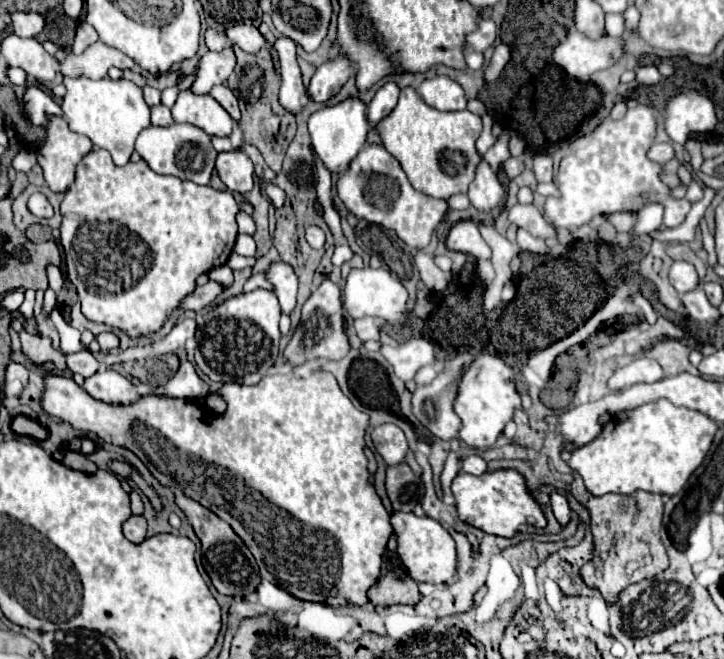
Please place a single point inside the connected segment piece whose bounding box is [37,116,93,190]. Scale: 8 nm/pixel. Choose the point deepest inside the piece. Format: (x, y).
(62, 151)

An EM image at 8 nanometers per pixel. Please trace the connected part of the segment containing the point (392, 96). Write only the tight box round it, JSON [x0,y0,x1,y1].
[367,82,399,144]

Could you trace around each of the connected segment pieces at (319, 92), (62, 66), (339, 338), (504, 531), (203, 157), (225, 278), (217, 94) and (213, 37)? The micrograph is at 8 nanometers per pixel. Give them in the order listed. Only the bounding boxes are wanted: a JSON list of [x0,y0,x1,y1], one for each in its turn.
[[309,52,353,102],[59,42,135,80],[283,280,351,366],[451,470,547,538],[135,124,217,184],[209,264,233,288],[209,84,241,122],[205,28,227,52]]

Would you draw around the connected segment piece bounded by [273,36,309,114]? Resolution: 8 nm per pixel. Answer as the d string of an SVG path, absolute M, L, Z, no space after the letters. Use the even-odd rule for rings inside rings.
M279 38L275 44L275 50L281 60L281 90L279 90L279 102L285 110L297 114L303 110L301 100L309 100L307 86L301 78L301 68L297 62L295 42L291 38Z

